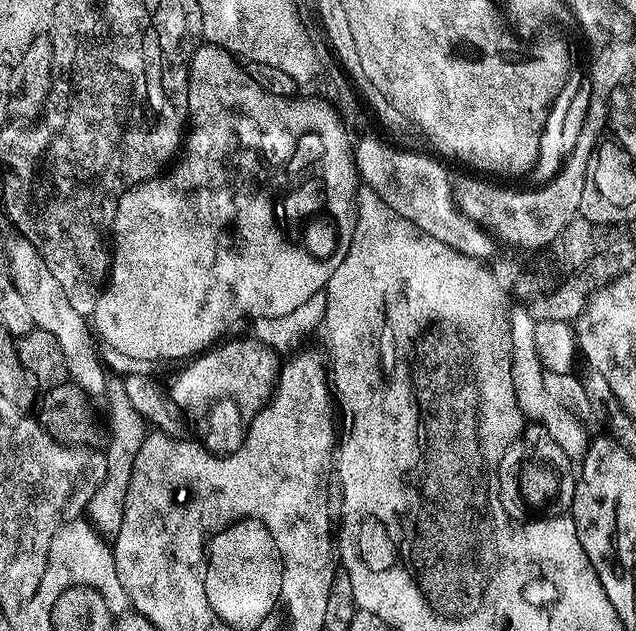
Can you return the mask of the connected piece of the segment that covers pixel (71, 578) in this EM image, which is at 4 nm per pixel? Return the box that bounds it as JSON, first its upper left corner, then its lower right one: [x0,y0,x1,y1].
[32,521,130,615]

